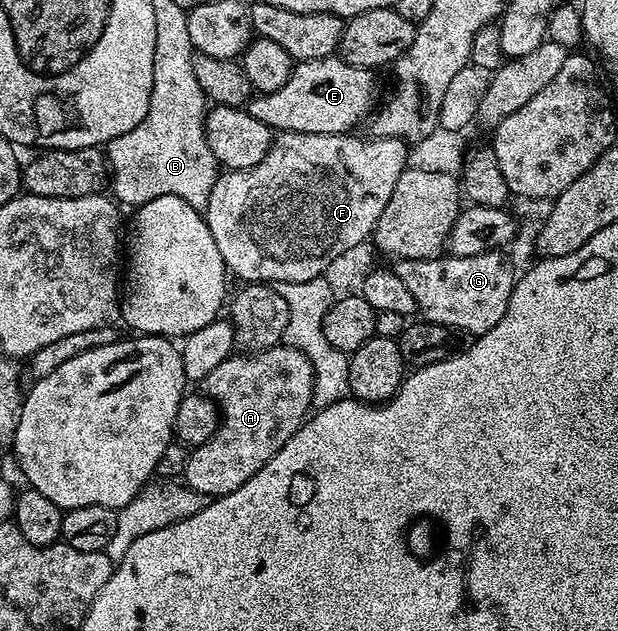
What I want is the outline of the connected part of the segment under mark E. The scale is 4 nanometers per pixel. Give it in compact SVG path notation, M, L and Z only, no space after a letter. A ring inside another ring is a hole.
M337 55L298 61L291 79L279 91L254 96L247 108L259 123L267 123L270 129L281 133L347 133L356 130L356 125L374 112L378 104L377 76L374 70L348 65Z

